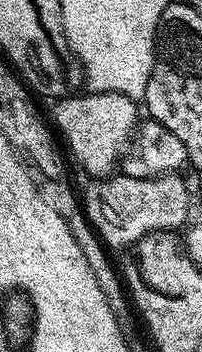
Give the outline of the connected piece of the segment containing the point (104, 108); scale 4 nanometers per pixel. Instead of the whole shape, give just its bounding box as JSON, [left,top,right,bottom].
[52,93,136,178]

